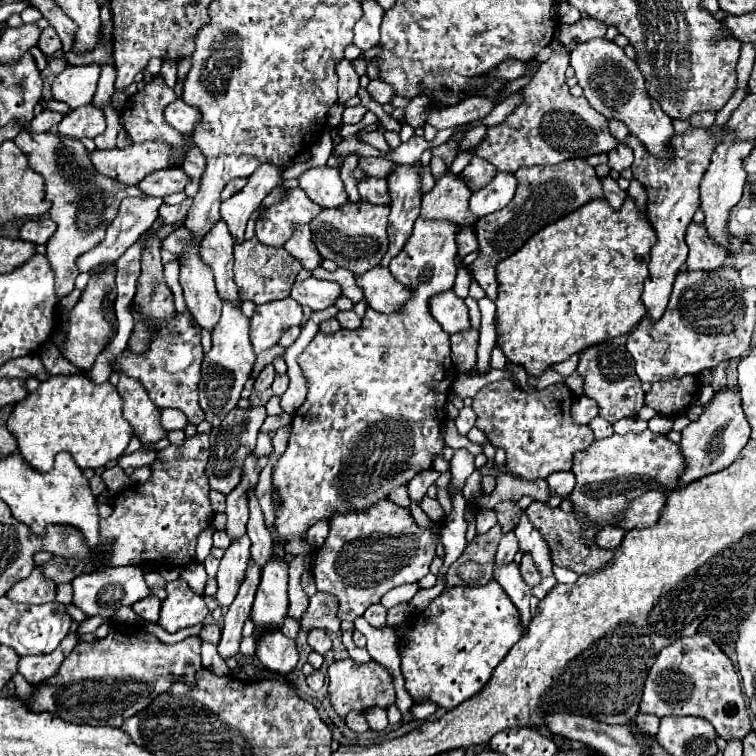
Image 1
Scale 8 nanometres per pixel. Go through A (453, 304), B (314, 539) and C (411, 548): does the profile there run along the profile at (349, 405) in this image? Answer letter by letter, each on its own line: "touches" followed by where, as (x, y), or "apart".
A: touches (432, 315)
B: touches (312, 525)
C: touches (356, 511)

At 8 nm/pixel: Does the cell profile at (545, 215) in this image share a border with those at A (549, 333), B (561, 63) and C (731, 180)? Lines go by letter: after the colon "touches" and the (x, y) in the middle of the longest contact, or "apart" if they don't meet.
A: touches (530, 238)
B: touches (548, 164)
C: apart

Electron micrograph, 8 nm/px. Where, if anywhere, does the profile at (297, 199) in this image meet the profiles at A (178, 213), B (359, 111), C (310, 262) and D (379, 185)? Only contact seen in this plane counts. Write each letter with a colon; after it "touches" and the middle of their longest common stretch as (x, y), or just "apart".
A: apart
B: apart
C: touches (292, 230)
D: apart

